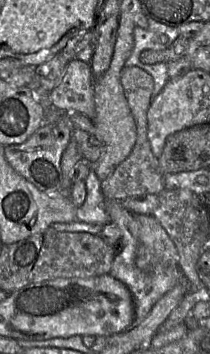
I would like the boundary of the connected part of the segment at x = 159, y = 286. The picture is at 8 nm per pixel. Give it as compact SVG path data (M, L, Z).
M105 199L105 210L110 218L110 222L115 223L121 230L121 239L108 274L128 288L134 303L134 318L143 319L164 294L170 291L177 283L184 280L183 273L178 265L165 270L154 270L149 273L137 268L135 265L135 255L139 243L139 222L134 213L124 208L119 201Z

